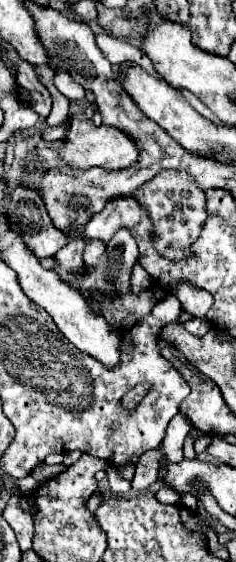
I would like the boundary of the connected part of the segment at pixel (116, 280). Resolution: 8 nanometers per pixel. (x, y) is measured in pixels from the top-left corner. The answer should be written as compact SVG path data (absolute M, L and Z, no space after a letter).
M122 228L106 244L100 264L86 268L84 280L80 282L78 288L80 294L86 300L92 300L92 296L88 296L88 288L100 288L100 292L108 292L108 298L116 296L116 292L128 292L130 274L136 262L138 262L136 240L128 230Z

